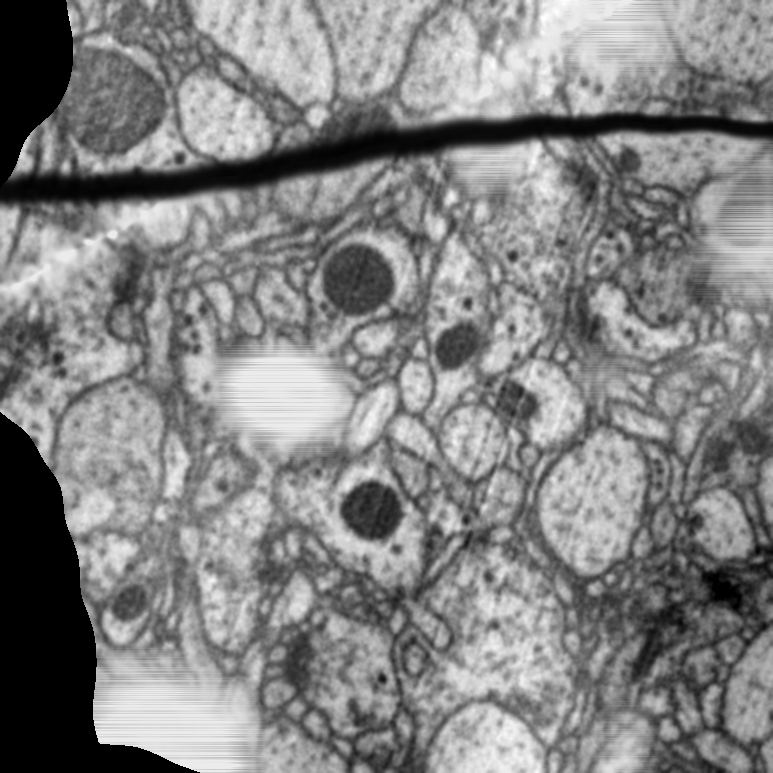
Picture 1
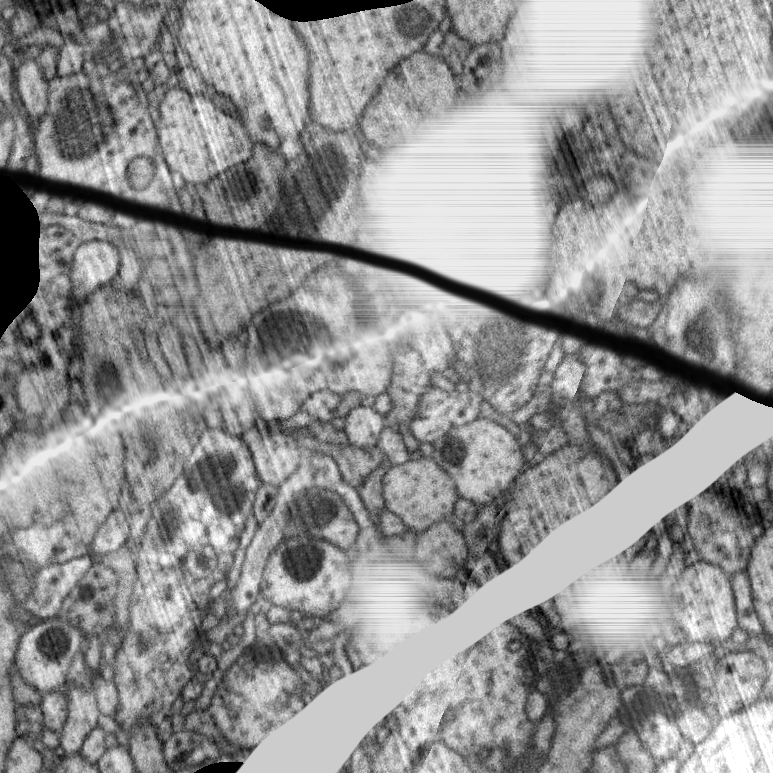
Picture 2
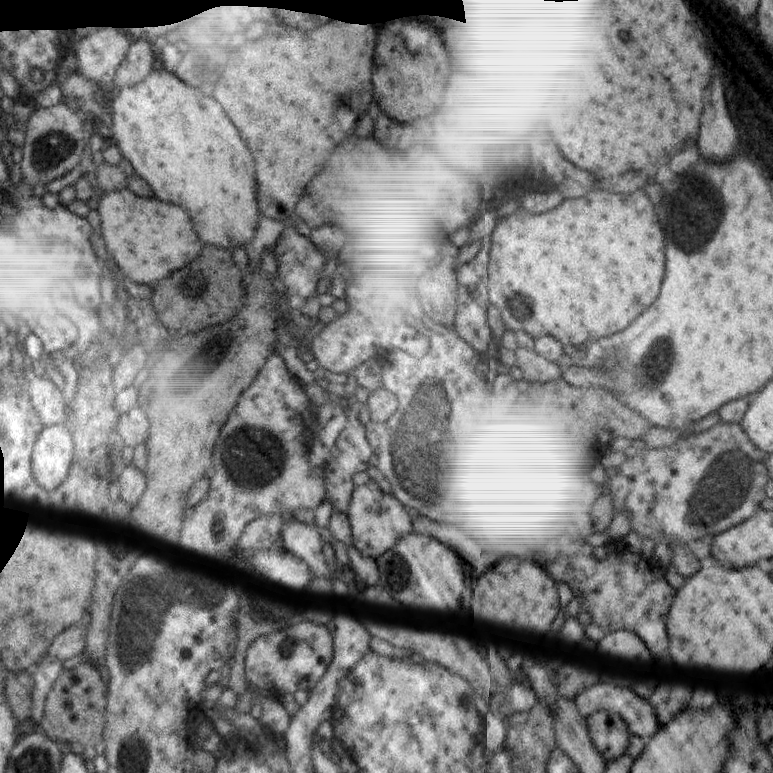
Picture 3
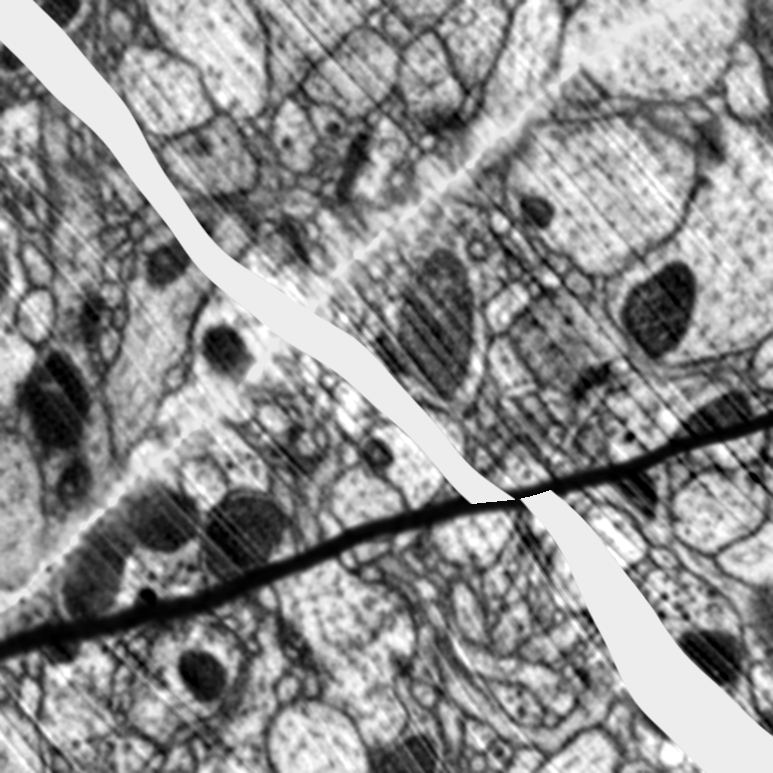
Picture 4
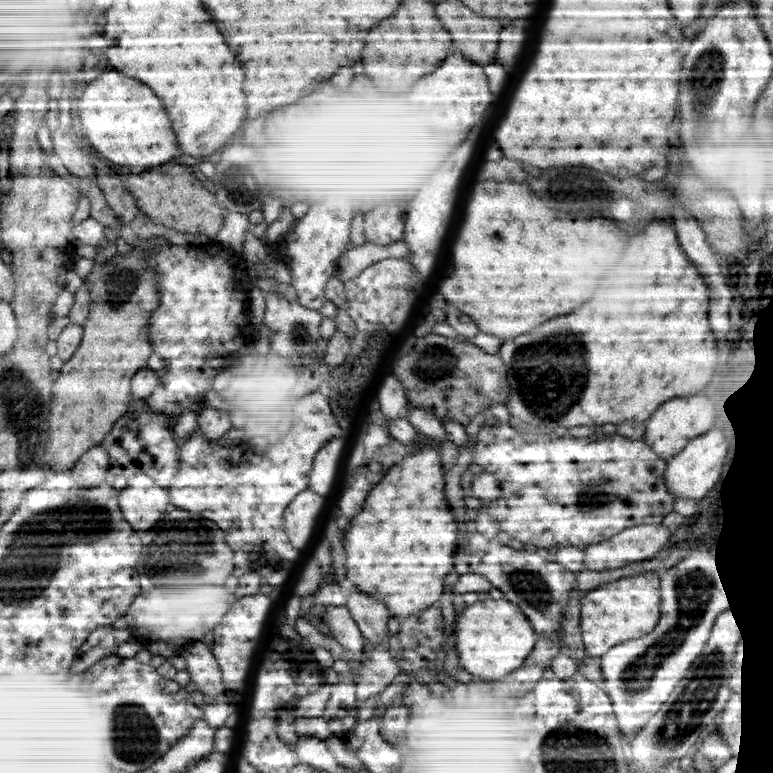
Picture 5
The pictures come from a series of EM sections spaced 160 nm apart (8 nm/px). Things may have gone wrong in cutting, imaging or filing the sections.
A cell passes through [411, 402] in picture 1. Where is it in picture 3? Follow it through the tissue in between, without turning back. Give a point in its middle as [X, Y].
[307, 542]

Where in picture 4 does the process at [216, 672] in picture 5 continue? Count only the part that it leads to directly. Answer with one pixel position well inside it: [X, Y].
[234, 758]

